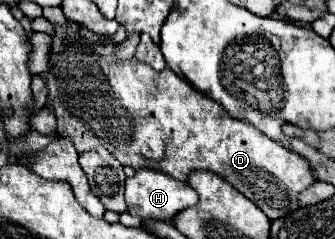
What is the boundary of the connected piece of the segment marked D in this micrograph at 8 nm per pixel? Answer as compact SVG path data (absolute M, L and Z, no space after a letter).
M73 22L55 26L49 72L45 72L45 80L49 88L47 106L51 106L57 116L57 136L69 138L77 152L103 146L123 166L165 172L181 182L187 182L193 170L211 170L255 202L269 220L277 220L289 210L299 208L299 194L315 182L309 162L303 156L267 138L253 124L231 118L221 104L205 94L199 94L199 90L195 90L185 78L177 76L171 68L155 72L153 68L139 64L135 58L117 64L113 50L113 44L105 44L103 36L87 30L85 26Z

